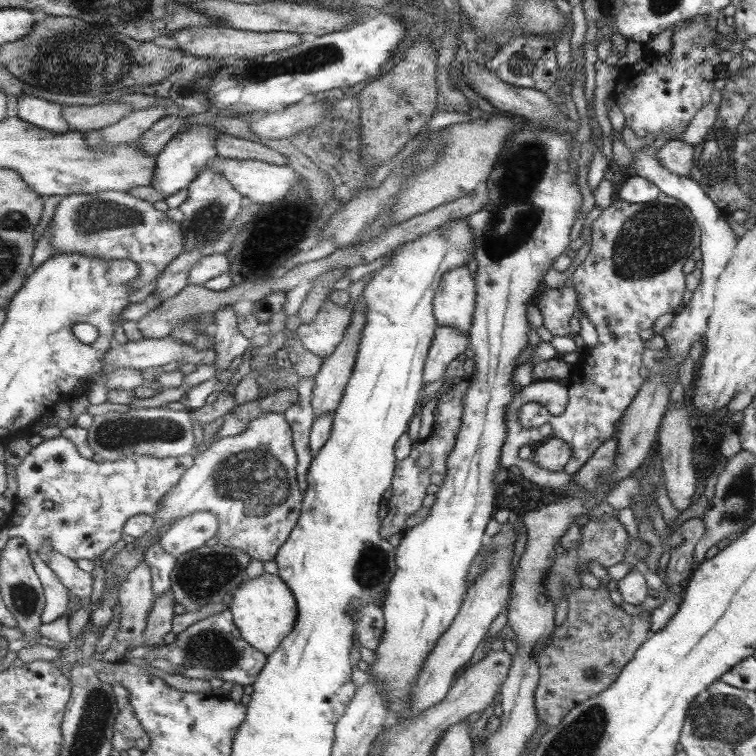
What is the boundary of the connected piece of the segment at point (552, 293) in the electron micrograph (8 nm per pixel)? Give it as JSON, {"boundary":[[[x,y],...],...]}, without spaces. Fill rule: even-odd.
{"boundary":[[[572,288],[542,289],[542,295],[536,298],[535,306],[544,317],[544,328],[554,337],[568,337],[571,334],[570,318],[576,314],[578,296]]]}

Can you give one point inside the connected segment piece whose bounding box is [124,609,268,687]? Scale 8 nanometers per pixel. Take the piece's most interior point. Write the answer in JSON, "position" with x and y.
{"position":[211,648]}

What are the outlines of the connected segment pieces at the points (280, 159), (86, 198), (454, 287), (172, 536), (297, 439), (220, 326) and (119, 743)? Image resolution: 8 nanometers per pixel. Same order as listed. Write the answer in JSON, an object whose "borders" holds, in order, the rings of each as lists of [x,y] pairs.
{"borders":[[[[227,134],[217,136],[220,157],[238,160],[259,160],[273,165],[286,165],[288,158],[262,143],[235,138]]],[[[124,192],[66,196],[56,206],[49,227],[48,242],[52,246],[52,254],[80,252],[86,256],[98,256],[100,260],[130,258],[137,261],[141,266],[141,274],[130,284],[135,291],[156,280],[169,266],[169,262],[184,252],[182,226],[168,218],[166,212],[154,208],[152,203]]],[[[468,266],[454,268],[442,275],[434,299],[438,327],[458,330],[468,338],[477,306],[477,284]]],[[[192,512],[168,529],[158,544],[168,554],[174,557],[185,555],[186,552],[194,551],[204,546],[206,541],[217,535],[220,521],[212,512]]],[[[299,385],[297,392],[300,401],[288,407],[284,414],[293,432],[293,445],[297,451],[297,479],[300,481],[301,491],[304,494],[308,486],[306,474],[313,459],[310,450],[310,435],[315,416],[311,405],[312,387]]],[[[232,305],[217,308],[214,322],[209,326],[208,331],[213,334],[215,340],[216,358],[212,365],[216,367],[217,378],[217,375],[231,368],[234,358],[244,354],[248,349],[249,340],[238,329]]],[[[113,684],[114,697],[116,697],[118,716],[114,726],[112,748],[119,752],[129,748],[138,748],[144,751],[149,748],[152,742],[149,733],[142,727],[130,704],[129,690],[122,684]]]]}

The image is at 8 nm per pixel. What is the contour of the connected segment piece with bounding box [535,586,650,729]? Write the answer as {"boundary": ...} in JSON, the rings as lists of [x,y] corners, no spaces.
{"boundary":[[[586,586],[570,590],[568,618],[555,628],[553,642],[544,646],[535,659],[540,674],[535,692],[538,726],[555,727],[575,706],[615,684],[624,666],[633,660],[641,644],[647,642],[650,612],[630,616],[614,604],[609,593],[605,586],[598,590]]]}

